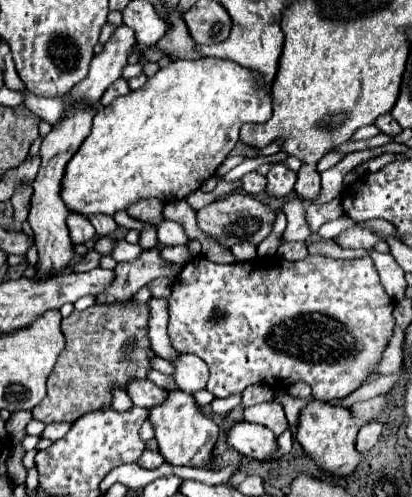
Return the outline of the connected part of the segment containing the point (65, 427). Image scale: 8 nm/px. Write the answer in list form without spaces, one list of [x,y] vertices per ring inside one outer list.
[[[49,424],[49,426],[45,426],[41,438],[59,440],[59,438],[63,438],[69,432],[69,428],[71,428],[71,424]]]

